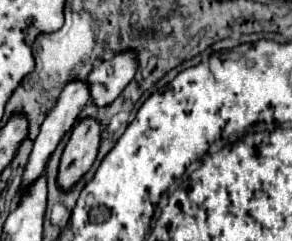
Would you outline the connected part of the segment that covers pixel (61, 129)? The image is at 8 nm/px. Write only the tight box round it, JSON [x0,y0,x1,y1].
[21,82,89,188]

